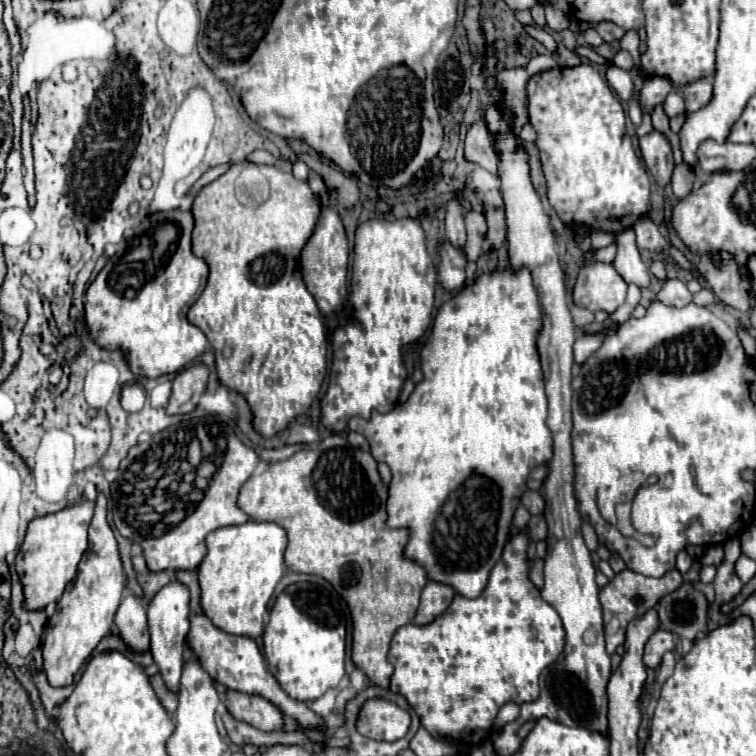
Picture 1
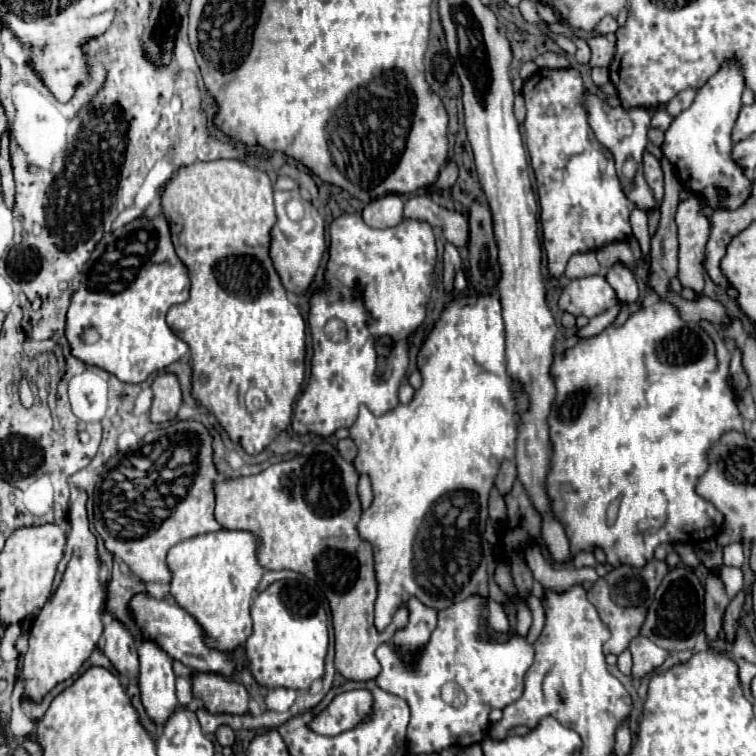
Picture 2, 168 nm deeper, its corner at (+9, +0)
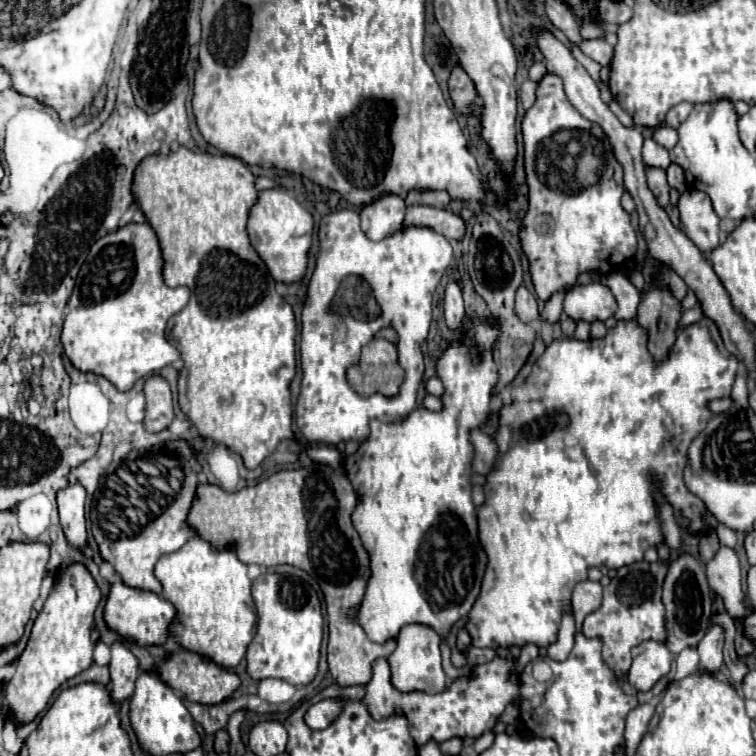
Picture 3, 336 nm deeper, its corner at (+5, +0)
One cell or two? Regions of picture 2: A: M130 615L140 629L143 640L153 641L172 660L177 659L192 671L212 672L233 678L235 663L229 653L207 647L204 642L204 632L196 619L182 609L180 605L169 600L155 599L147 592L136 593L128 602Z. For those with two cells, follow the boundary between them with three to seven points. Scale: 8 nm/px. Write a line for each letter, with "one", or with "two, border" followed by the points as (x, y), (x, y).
A: one

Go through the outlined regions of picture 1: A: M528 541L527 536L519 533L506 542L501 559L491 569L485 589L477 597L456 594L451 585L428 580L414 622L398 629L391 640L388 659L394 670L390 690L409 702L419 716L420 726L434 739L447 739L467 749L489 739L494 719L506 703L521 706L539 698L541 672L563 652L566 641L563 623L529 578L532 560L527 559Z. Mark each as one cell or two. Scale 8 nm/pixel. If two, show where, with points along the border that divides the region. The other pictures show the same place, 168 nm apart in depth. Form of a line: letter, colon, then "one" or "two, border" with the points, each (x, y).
A: two, border (456, 594), (445, 610), (434, 619), (424, 624), (413, 622)

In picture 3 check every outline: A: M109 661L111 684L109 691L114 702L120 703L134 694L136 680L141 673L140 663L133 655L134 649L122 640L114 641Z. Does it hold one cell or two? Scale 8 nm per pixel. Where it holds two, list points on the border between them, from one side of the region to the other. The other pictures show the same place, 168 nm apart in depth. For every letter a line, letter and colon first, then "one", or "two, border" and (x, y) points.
A: one

